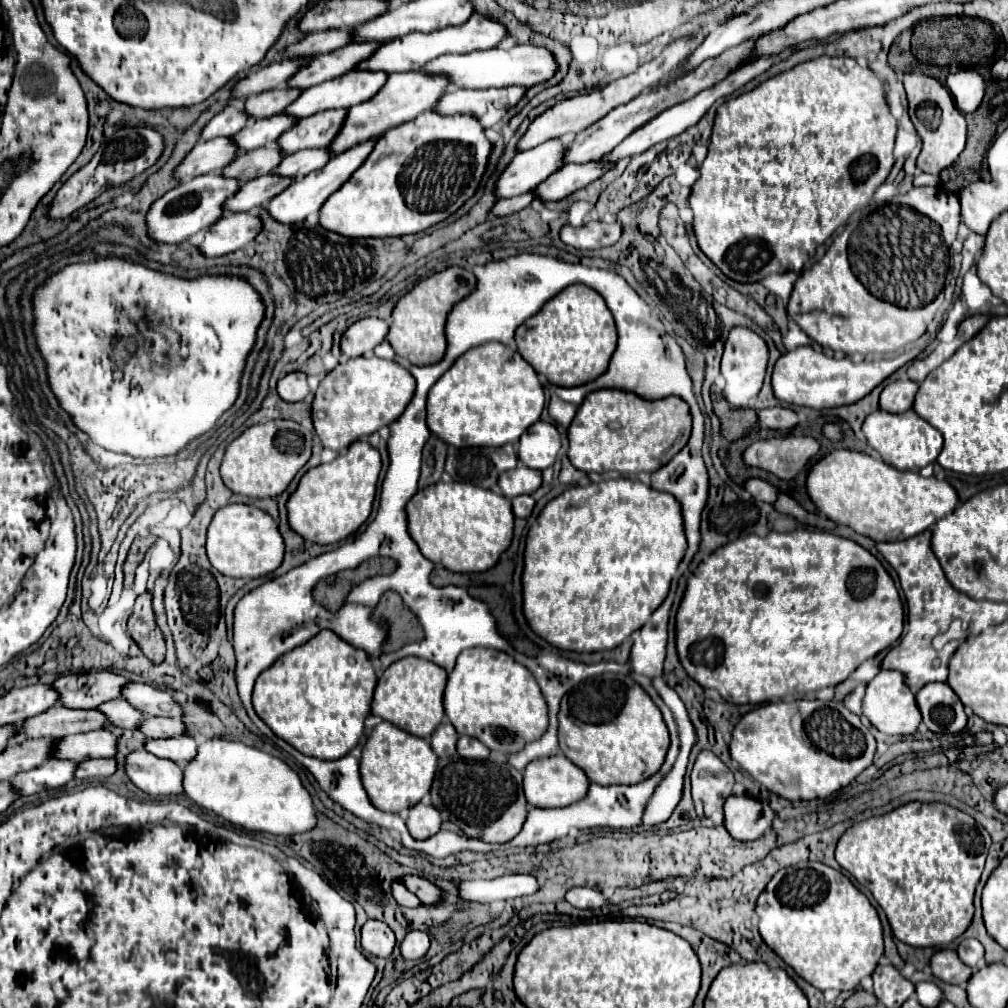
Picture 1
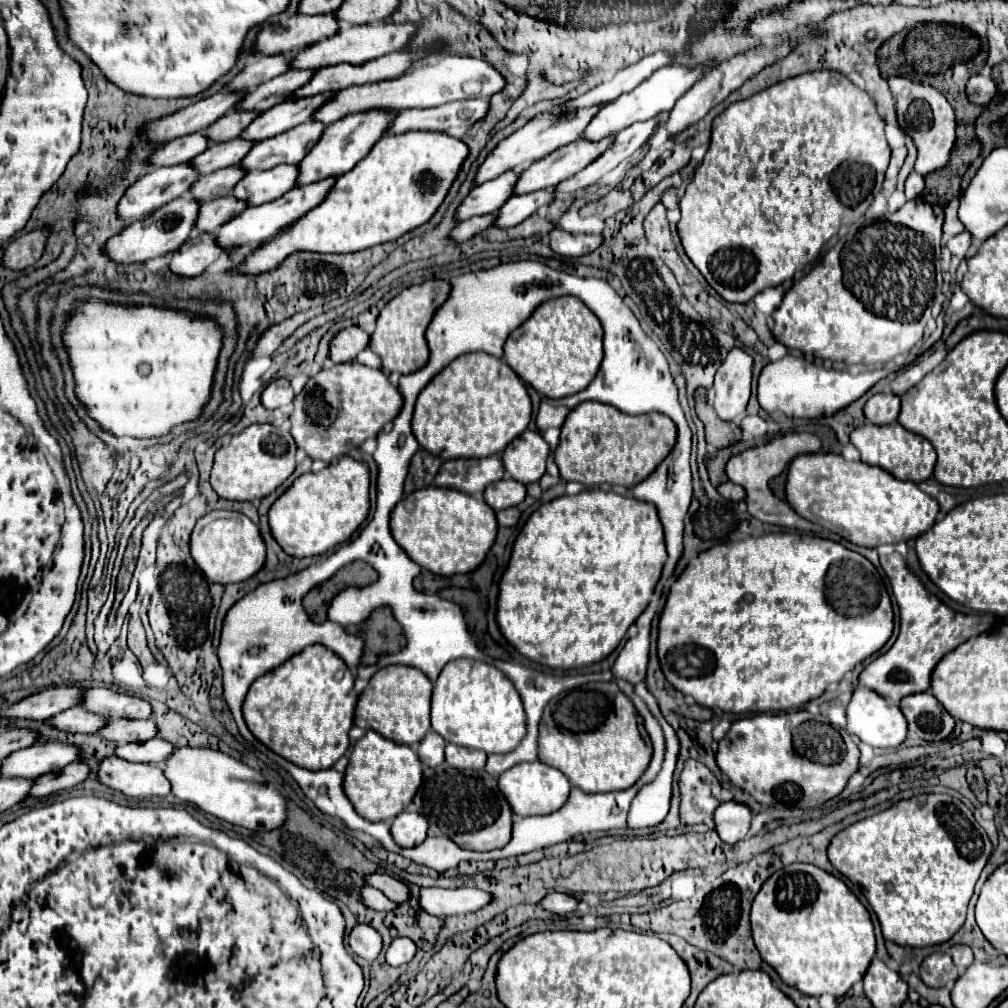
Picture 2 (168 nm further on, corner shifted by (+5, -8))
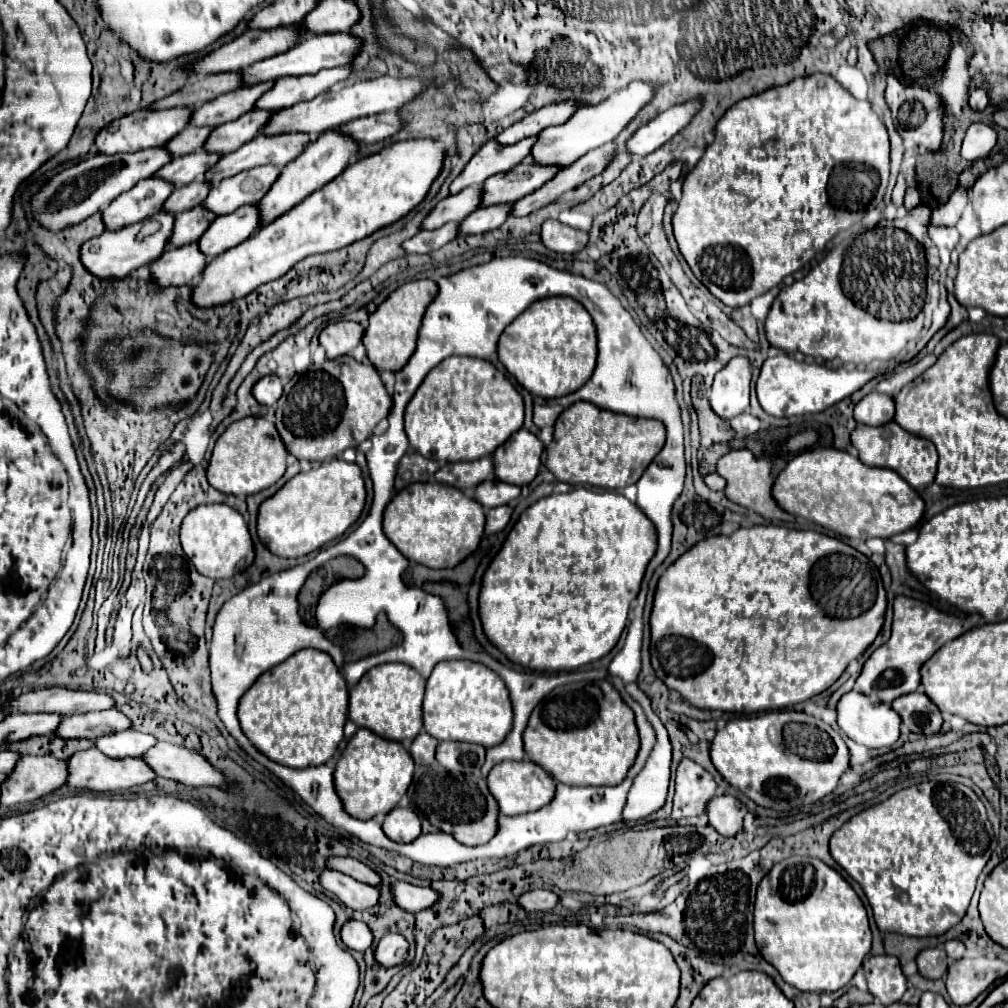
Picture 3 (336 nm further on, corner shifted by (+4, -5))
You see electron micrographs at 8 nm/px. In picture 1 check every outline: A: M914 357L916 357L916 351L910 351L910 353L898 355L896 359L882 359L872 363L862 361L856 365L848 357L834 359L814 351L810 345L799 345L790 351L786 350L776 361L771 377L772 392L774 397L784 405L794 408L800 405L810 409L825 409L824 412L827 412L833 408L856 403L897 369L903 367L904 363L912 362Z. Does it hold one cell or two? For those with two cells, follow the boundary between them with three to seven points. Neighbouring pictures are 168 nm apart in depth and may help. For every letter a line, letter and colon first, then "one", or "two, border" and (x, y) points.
A: one

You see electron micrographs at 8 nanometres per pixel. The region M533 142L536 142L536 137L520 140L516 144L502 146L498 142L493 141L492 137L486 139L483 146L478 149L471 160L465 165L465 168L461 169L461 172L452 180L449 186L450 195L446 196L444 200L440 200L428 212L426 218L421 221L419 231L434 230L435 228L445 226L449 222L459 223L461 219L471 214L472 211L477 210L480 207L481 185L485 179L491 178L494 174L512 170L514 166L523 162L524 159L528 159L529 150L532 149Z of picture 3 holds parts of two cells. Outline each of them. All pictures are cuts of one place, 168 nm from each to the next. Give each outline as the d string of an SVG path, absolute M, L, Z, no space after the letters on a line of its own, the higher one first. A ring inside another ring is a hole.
M492 137L486 139L465 168L452 180L449 186L450 195L458 194L466 187L481 187L485 179L492 175L512 170L524 159L528 159L533 142L536 142L536 137L502 146L493 141Z
M466 187L458 194L440 200L419 224L419 231L434 230L461 219L480 207L481 187Z

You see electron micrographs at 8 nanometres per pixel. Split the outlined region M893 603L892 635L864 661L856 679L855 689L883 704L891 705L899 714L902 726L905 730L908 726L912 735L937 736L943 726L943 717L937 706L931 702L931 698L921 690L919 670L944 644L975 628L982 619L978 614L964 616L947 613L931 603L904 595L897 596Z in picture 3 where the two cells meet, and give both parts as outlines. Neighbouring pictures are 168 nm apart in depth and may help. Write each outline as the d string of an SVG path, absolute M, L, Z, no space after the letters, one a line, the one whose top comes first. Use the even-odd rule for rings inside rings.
M904 595L897 596L893 603L892 635L864 661L855 683L855 689L861 694L886 705L892 705L899 696L921 690L919 670L924 662L932 658L944 644L982 622L978 614L964 616L947 613L940 607L932 606L931 603Z
M923 690L899 696L891 707L899 714L902 726L912 732L912 735L923 737L937 736L943 726L940 710L931 702Z

